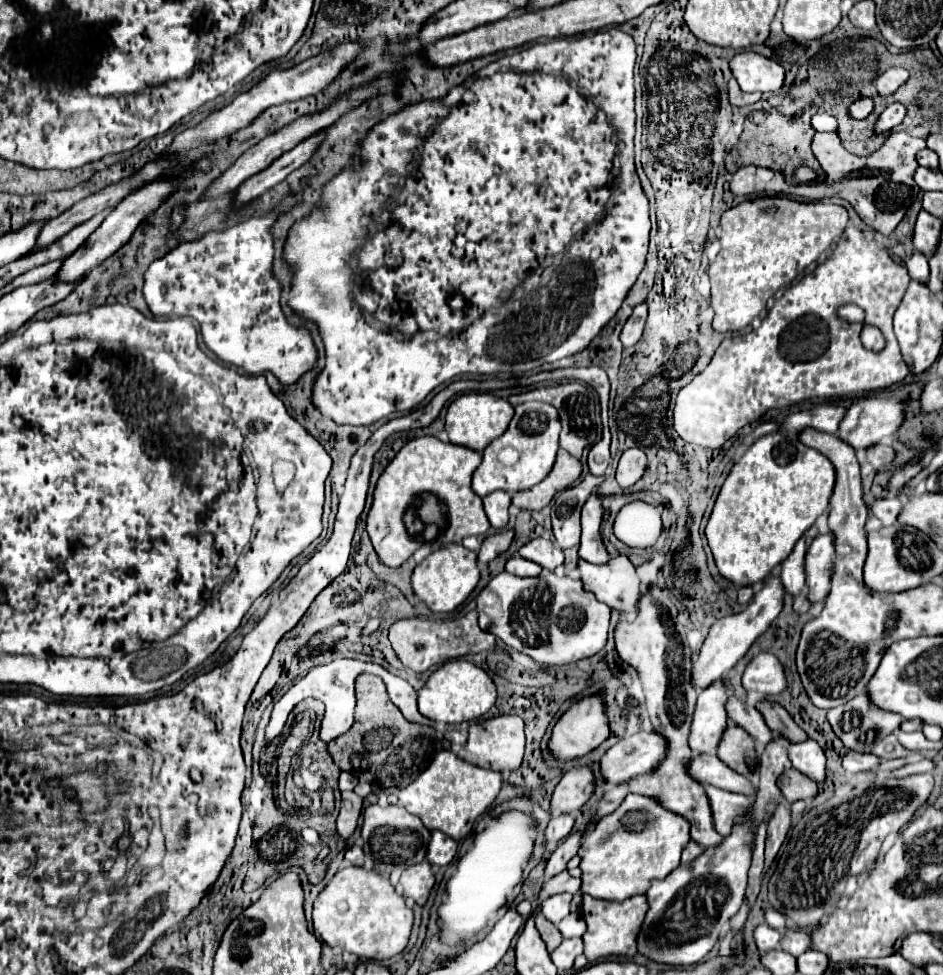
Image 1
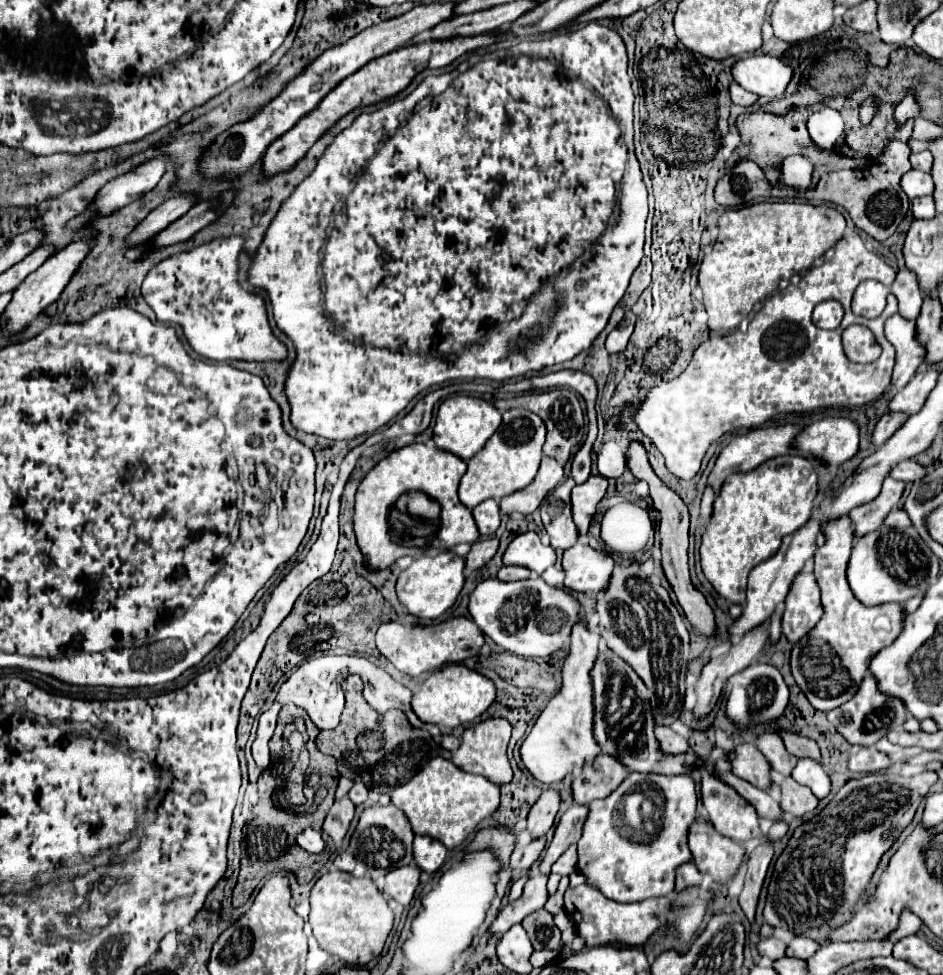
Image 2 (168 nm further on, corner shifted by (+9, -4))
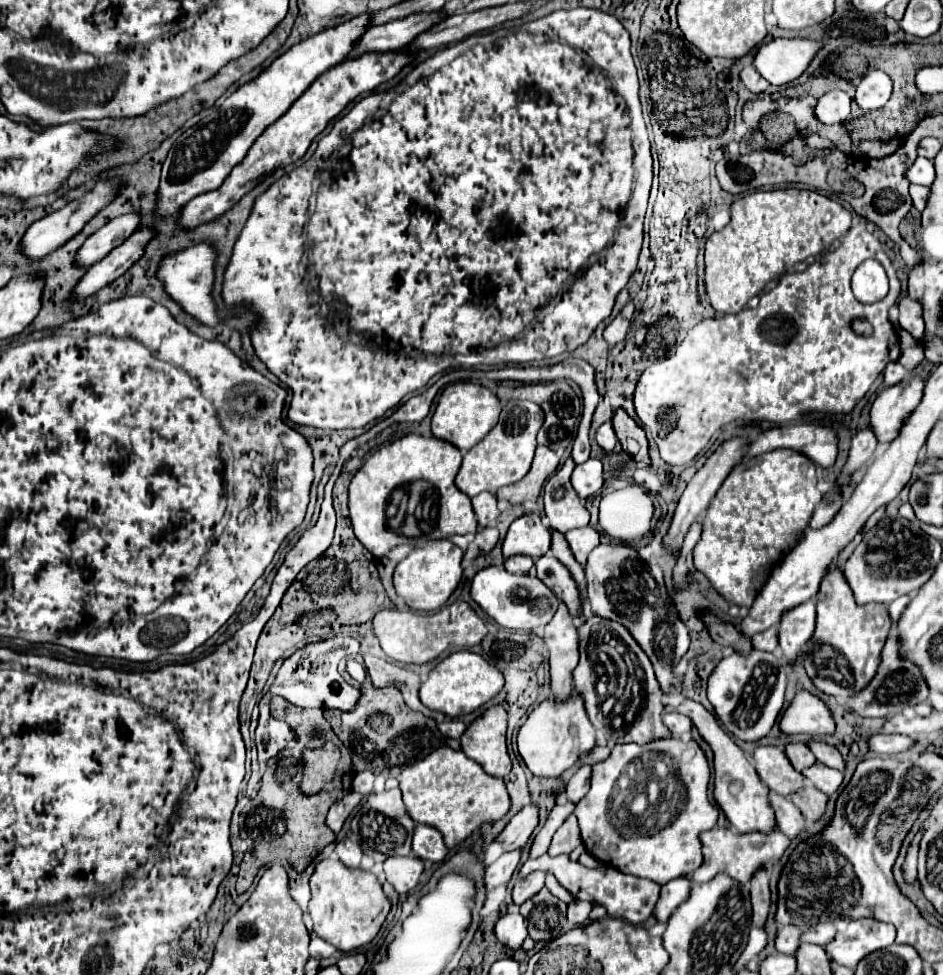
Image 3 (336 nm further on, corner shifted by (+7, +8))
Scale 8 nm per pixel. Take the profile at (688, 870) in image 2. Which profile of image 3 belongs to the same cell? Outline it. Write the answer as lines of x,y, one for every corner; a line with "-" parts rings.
682,876
682,878
670,880
668,884
664,884
662,892
660,892
660,900
654,910
658,922
666,922
670,918
670,914
674,914
674,910
682,904
682,900
686,900
690,896
690,890
692,890
690,876

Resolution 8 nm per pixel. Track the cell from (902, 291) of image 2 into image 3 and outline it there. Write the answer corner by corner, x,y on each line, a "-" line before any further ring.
902,296
898,308
900,308
900,328
908,330
914,338
920,338
924,334
922,304
914,302
910,296

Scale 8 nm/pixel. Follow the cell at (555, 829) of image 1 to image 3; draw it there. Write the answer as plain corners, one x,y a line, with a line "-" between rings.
510,850
510,852
504,852
494,864
490,864
486,868
486,876
484,876
486,890
492,890
492,888
508,882
520,862
520,856
522,856
522,850

